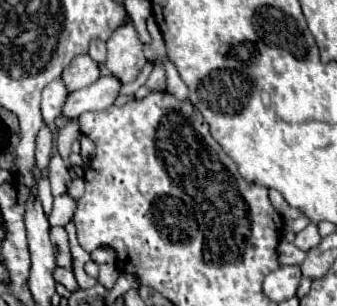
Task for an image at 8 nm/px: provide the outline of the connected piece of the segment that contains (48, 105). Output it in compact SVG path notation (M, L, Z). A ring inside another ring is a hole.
M55 79L51 81L45 89L43 89L43 95L41 95L41 113L43 113L43 119L45 123L51 123L59 117L59 111L63 107L63 99L67 97L67 89L63 85L61 79Z

